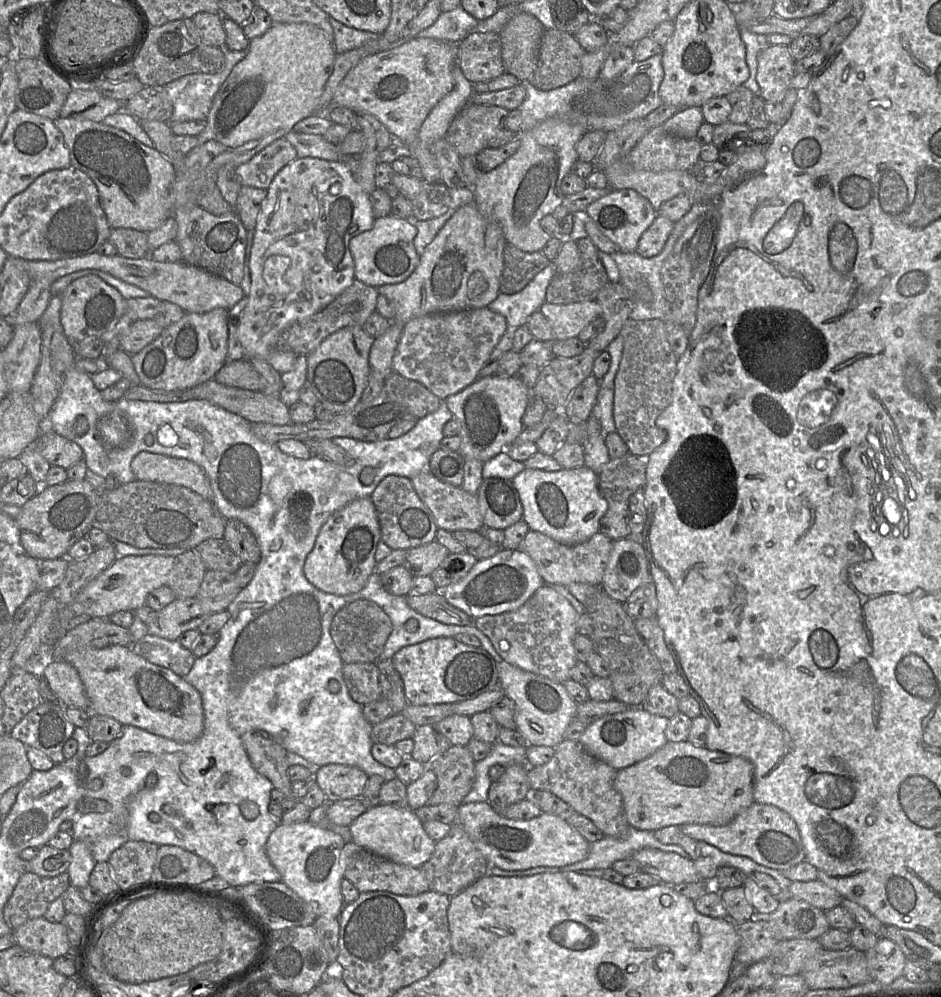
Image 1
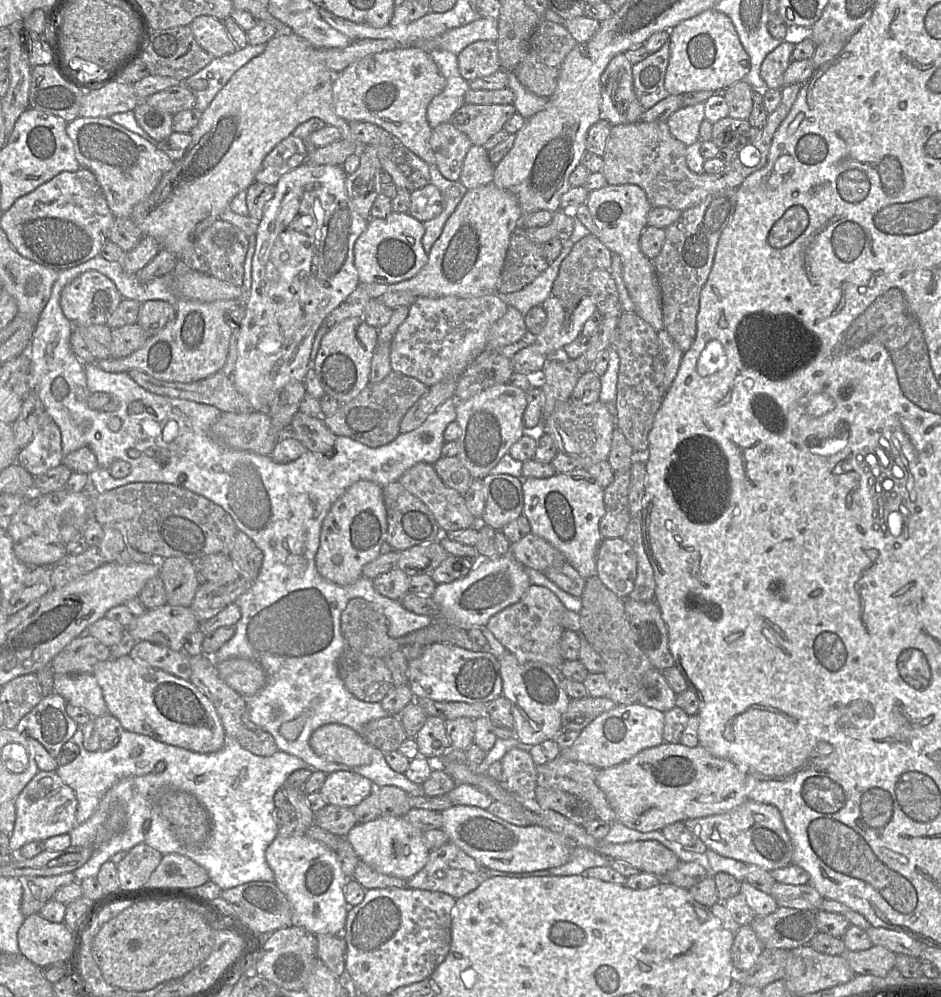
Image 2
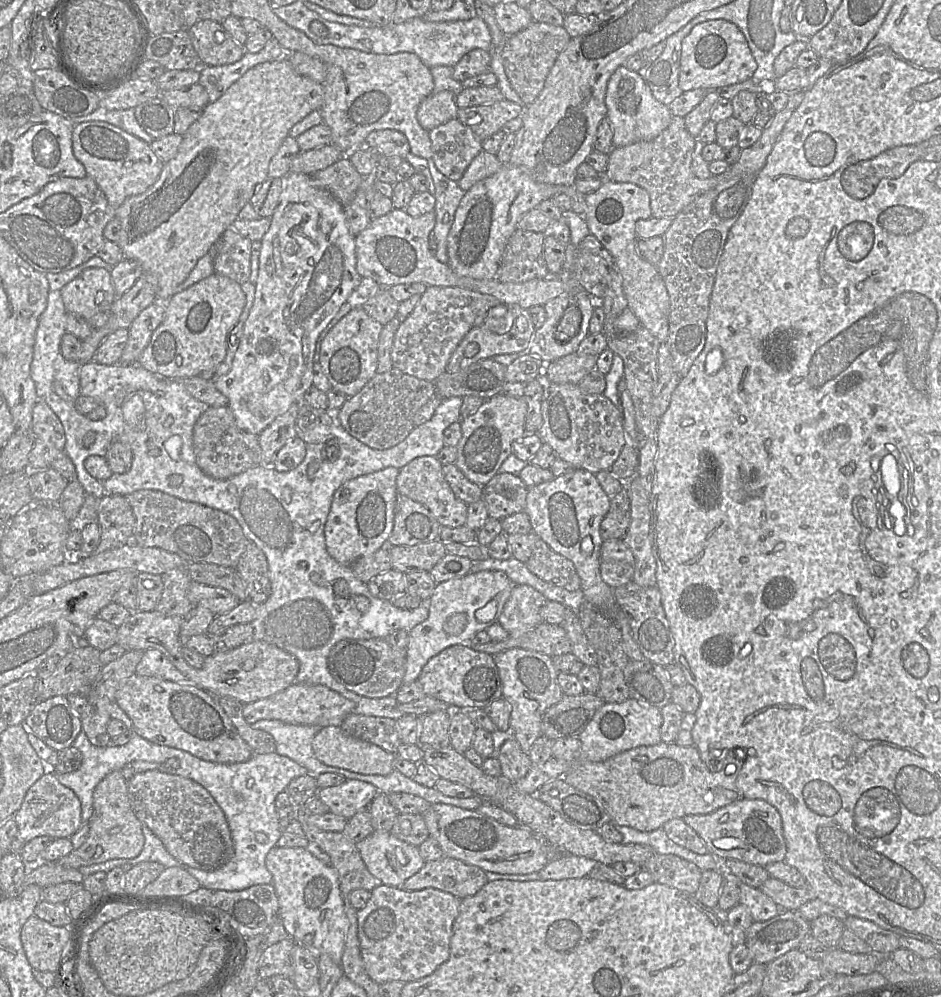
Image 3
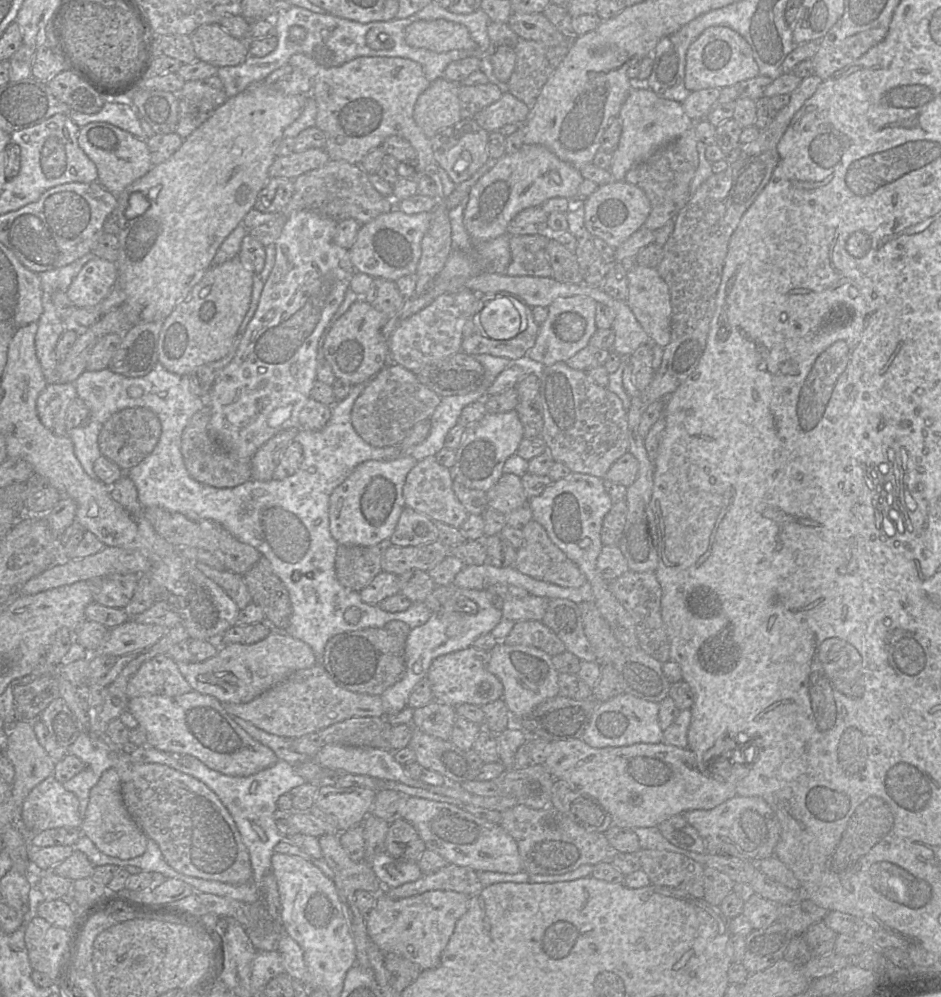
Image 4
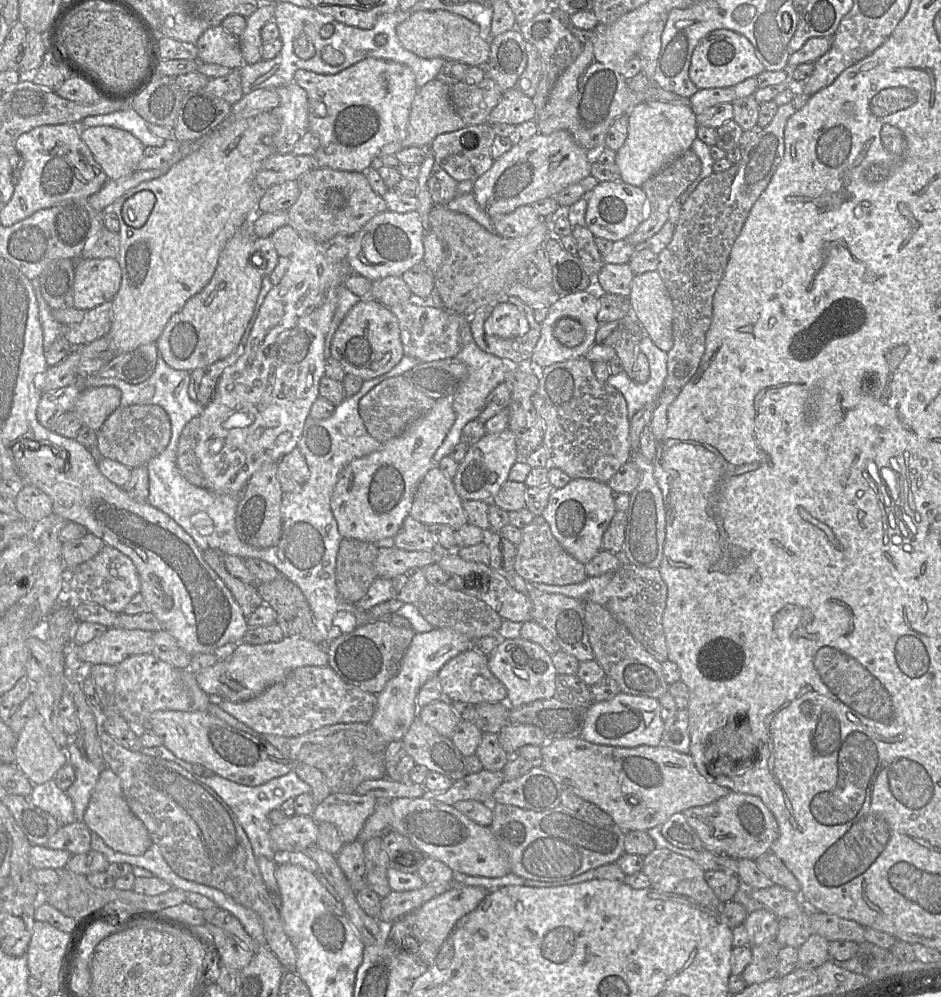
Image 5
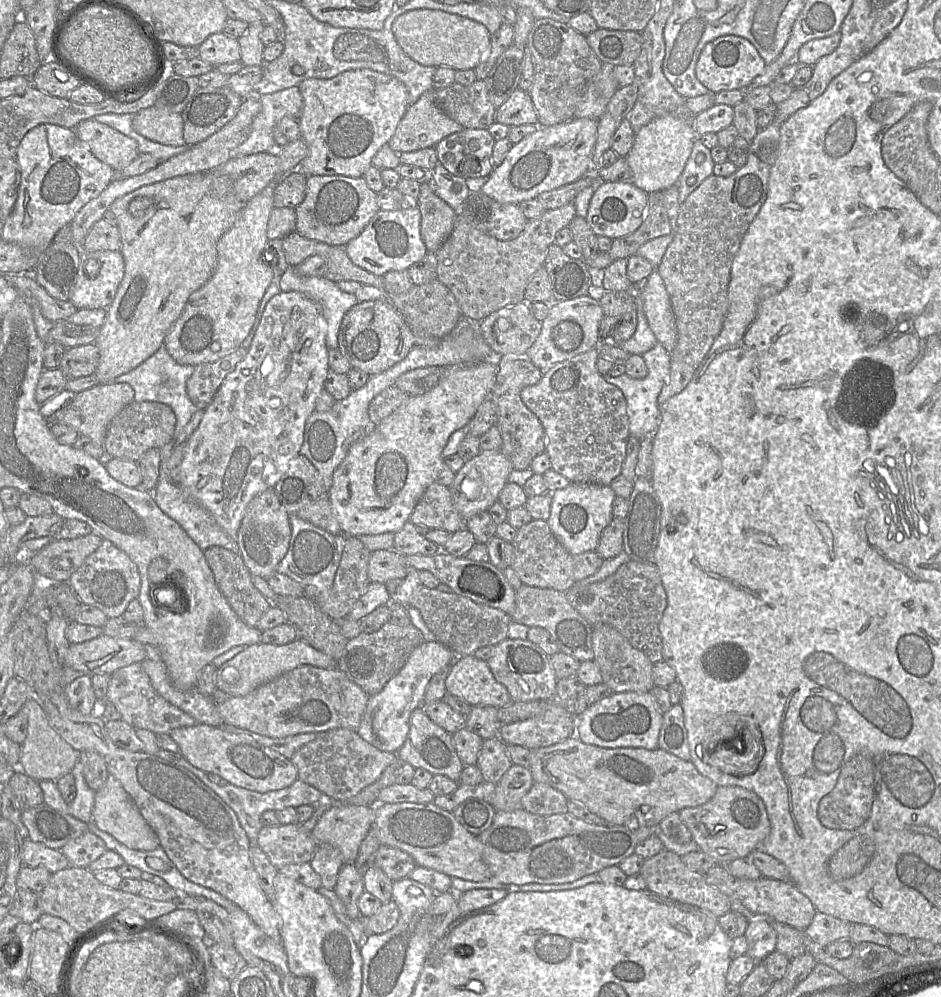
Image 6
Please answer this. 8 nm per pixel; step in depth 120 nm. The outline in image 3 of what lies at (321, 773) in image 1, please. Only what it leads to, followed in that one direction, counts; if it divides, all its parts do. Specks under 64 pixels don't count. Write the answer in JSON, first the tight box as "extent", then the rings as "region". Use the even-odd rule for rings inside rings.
{"extent":[316,779,378,820],"region":[[[345,779],[339,785],[318,789],[316,796],[329,807],[330,812],[348,820],[357,812],[368,808],[378,793],[377,788],[368,782],[356,779]]]}

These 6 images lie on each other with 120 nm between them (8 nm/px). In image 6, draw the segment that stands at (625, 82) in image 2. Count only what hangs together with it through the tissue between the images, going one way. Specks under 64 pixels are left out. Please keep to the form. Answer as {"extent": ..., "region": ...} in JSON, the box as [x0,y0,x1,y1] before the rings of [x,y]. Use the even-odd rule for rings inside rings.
{"extent":[625,116,697,193],"region":[[[672,116],[655,118],[641,127],[635,133],[633,146],[625,157],[633,172],[631,183],[646,193],[663,191],[678,184],[697,138],[691,125]]]}

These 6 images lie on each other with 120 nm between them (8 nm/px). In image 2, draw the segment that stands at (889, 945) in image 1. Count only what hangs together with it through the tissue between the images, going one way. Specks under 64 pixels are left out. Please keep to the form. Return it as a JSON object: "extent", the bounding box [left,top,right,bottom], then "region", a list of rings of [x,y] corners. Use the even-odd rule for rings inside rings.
{"extent":[842,945,896,977],"region":[[[872,945],[866,950],[846,950],[842,955],[858,975],[885,977],[895,967],[896,954],[879,945]]]}

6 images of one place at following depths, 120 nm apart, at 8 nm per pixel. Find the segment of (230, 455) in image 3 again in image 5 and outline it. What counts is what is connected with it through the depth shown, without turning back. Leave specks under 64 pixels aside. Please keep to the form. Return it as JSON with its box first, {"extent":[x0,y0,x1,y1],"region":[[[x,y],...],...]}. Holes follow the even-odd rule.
{"extent":[176,417,207,488],"region":[[[194,417],[184,427],[177,448],[176,465],[179,472],[192,484],[207,488],[207,482],[200,471],[195,456],[195,447],[198,441],[200,417]]]}

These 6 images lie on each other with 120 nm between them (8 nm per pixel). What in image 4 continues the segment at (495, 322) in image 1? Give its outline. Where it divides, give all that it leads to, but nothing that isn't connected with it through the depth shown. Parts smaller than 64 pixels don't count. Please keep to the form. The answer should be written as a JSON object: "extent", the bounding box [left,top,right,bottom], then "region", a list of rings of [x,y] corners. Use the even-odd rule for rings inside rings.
{"extent":[389,289,480,371],"region":[[[469,289],[442,294],[431,304],[401,321],[389,338],[390,359],[410,371],[419,371],[461,351],[466,322],[476,311],[480,295]]]}

